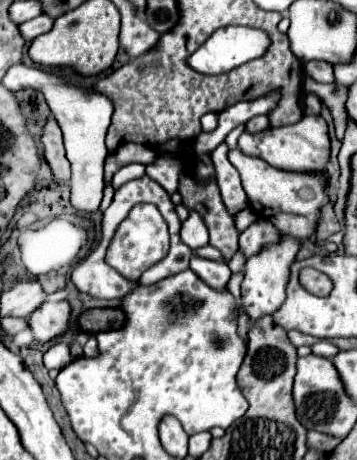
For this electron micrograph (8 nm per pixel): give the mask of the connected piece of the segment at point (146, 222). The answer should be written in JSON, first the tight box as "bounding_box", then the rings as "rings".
{"bounding_box":[106,204,170,280],"rings":[[[138,204],[130,210],[130,214],[126,216],[126,220],[118,226],[108,254],[106,254],[106,262],[116,268],[122,276],[126,276],[128,280],[138,280],[142,276],[144,270],[162,260],[168,253],[170,248],[170,236],[168,225],[164,218],[160,216],[160,212],[156,210],[156,206],[152,204]]]}

